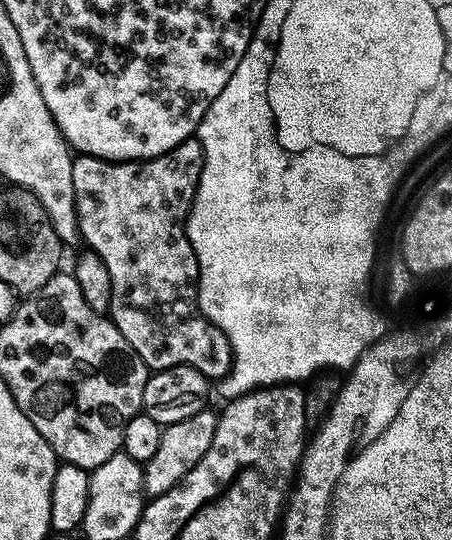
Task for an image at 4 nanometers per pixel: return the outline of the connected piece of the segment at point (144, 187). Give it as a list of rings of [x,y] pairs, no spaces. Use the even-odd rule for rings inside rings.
[[[192,138],[181,142],[173,150],[169,150],[160,156],[154,156],[152,160],[144,160],[136,162],[133,160],[124,160],[122,162],[117,160],[102,160],[96,156],[85,156],[82,154],[76,155],[72,159],[73,166],[73,194],[75,195],[75,213],[79,219],[79,234],[82,243],[86,245],[90,251],[97,253],[105,262],[105,270],[109,270],[109,278],[111,279],[111,306],[109,315],[111,321],[117,326],[117,330],[121,330],[121,334],[125,334],[125,342],[129,342],[129,346],[133,346],[133,350],[137,350],[137,354],[141,354],[141,358],[146,362],[148,369],[158,370],[160,368],[172,368],[173,366],[193,366],[198,372],[205,374],[208,380],[218,382],[223,379],[231,370],[231,347],[225,338],[225,334],[221,334],[221,330],[217,326],[205,326],[205,322],[193,322],[191,326],[185,326],[183,330],[193,332],[195,336],[169,336],[171,342],[167,342],[167,336],[159,336],[155,332],[147,330],[147,260],[163,260],[163,266],[167,266],[167,262],[173,262],[173,266],[167,266],[167,280],[169,276],[175,276],[177,280],[185,280],[185,274],[193,274],[199,272],[199,263],[195,257],[193,246],[187,237],[187,216],[191,212],[191,204],[195,200],[195,191],[199,185],[201,178],[201,170],[203,169],[203,143],[197,138]]]

